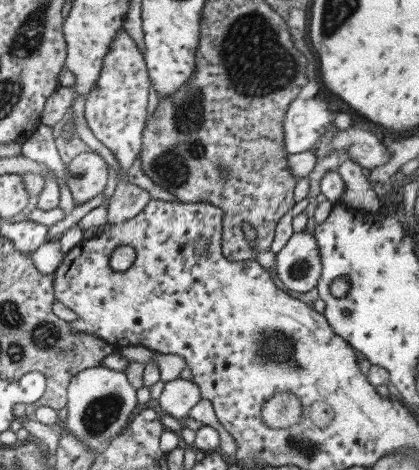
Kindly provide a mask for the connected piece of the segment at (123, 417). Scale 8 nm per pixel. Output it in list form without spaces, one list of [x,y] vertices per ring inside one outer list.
[[[102,366],[82,370],[72,378],[67,390],[68,416],[63,423],[64,430],[96,452],[101,444],[123,432],[138,405],[136,388],[132,388],[125,372]]]

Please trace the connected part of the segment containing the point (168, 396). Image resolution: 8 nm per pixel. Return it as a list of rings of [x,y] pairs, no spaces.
[[[182,378],[166,383],[158,398],[160,406],[176,419],[188,417],[188,412],[200,400],[200,388],[194,382]]]

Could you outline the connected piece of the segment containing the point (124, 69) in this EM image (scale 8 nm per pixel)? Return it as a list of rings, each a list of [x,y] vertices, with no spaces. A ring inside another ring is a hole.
[[[120,29],[110,43],[110,49],[104,57],[102,70],[94,88],[90,90],[85,101],[85,118],[88,128],[106,148],[115,155],[120,166],[116,171],[118,182],[122,181],[122,172],[128,172],[138,158],[142,148],[142,134],[146,128],[148,97],[150,94],[150,77],[144,60],[144,53],[138,44]]]

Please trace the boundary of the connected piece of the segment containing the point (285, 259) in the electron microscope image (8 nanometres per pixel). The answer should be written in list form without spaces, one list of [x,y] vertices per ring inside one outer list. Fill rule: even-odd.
[[[294,233],[287,244],[275,254],[273,272],[286,288],[296,292],[310,292],[318,284],[322,261],[313,234]]]

